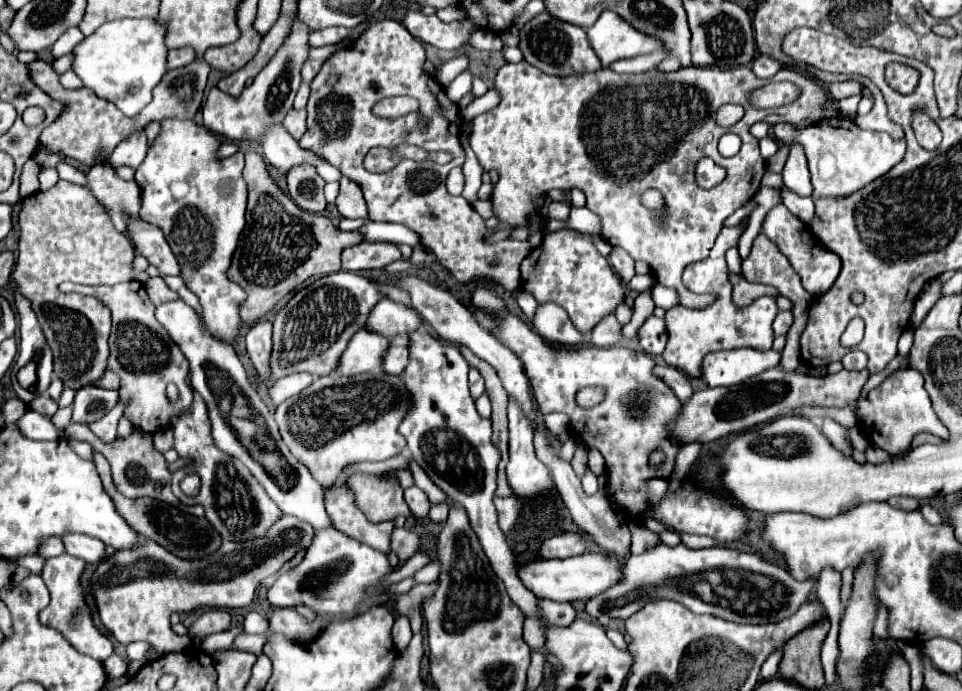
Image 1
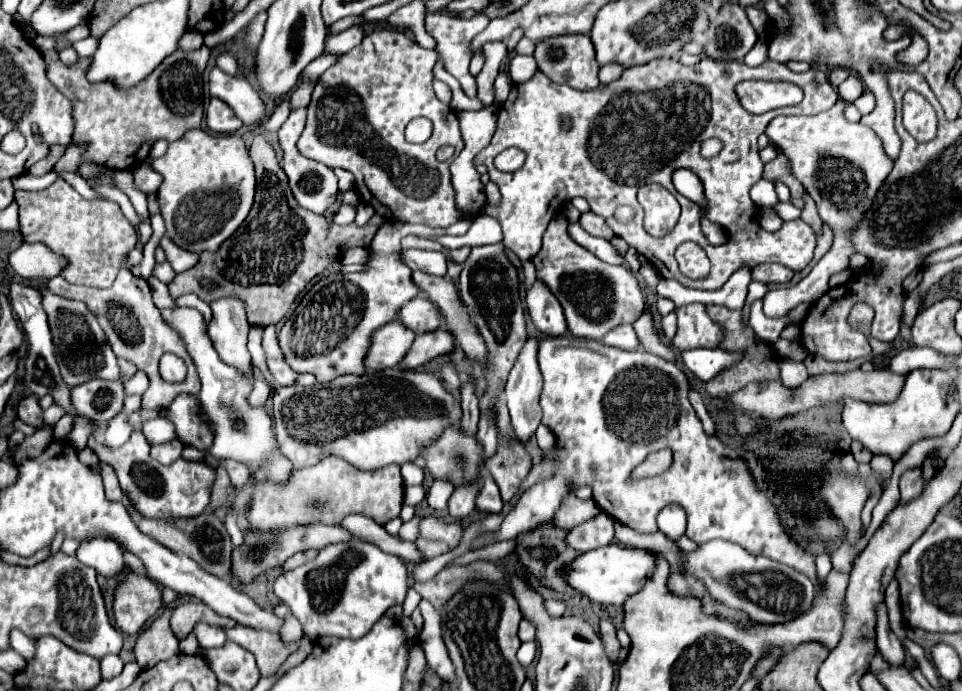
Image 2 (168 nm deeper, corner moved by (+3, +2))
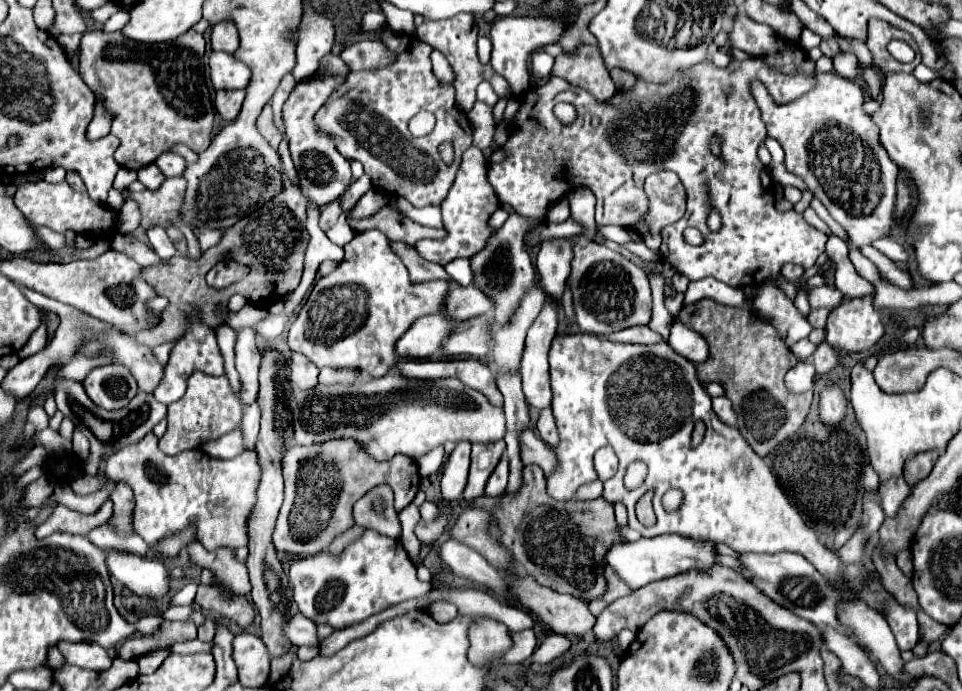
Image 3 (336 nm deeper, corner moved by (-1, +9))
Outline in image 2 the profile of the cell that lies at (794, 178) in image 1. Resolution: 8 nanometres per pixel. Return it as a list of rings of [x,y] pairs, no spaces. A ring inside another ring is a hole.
[[[806,194],[804,196],[804,202],[806,202],[806,206],[804,206],[804,210],[802,210],[802,220],[814,230],[814,234],[818,236],[820,232],[822,232],[822,220],[820,220],[820,216],[818,216],[818,212],[816,212],[816,206],[814,206],[814,200]]]

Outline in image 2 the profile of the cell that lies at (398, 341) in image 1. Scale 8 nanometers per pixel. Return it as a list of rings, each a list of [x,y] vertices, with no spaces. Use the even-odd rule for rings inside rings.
[[[438,328],[434,332],[426,332],[426,334],[420,334],[416,336],[410,352],[406,354],[406,358],[400,362],[400,370],[414,370],[414,368],[420,368],[428,362],[432,362],[434,358],[438,356],[444,356],[444,354],[450,354],[452,350],[456,348],[456,342],[454,342],[454,336],[450,330],[444,330],[444,328]]]

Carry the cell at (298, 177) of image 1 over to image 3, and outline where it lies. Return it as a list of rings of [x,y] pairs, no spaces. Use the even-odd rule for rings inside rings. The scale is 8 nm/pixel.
[[[314,75],[294,87],[294,91],[290,93],[282,109],[282,119],[286,123],[286,135],[290,141],[290,153],[292,153],[296,173],[298,173],[300,187],[310,197],[310,201],[318,207],[324,207],[330,201],[336,201],[338,197],[342,197],[342,193],[352,183],[350,163],[344,157],[340,157],[340,153],[336,153],[332,139],[322,135],[312,121],[316,109],[320,109],[320,105],[330,97],[332,89],[336,89],[336,85],[342,81],[344,79],[324,79],[324,77]]]

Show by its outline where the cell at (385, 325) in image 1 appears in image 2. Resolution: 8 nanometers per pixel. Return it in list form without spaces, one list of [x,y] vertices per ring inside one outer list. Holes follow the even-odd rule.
[[[418,296],[400,310],[400,322],[408,324],[408,328],[412,328],[416,334],[424,334],[440,328],[442,312],[436,308],[436,304],[432,304],[432,300]]]

